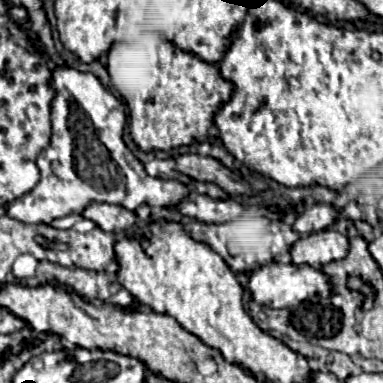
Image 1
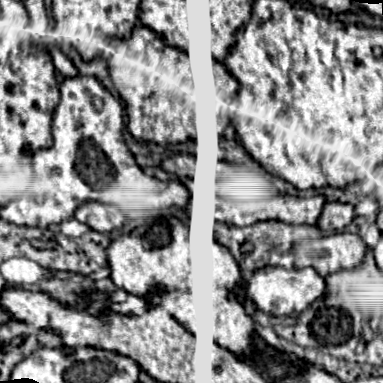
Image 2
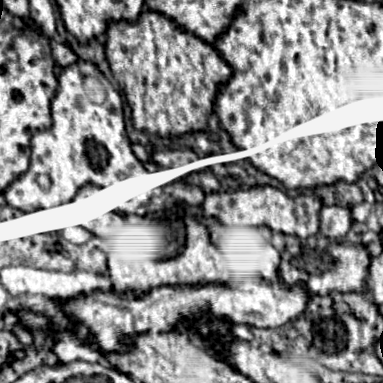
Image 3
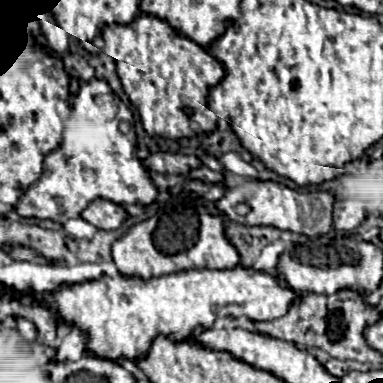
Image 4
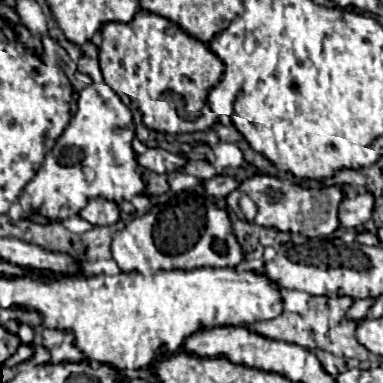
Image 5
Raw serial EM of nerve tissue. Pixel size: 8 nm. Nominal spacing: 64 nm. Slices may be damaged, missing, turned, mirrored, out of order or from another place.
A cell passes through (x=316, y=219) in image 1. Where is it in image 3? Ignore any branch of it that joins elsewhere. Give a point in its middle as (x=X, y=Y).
(x=335, y=222)

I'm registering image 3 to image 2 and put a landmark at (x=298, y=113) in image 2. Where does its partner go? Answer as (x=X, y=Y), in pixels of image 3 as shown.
(x=290, y=103)

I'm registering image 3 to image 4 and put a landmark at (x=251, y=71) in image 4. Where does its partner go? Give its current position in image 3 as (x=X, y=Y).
(x=257, y=63)

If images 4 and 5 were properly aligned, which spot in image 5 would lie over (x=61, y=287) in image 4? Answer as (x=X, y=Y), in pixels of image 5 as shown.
(x=61, y=286)

